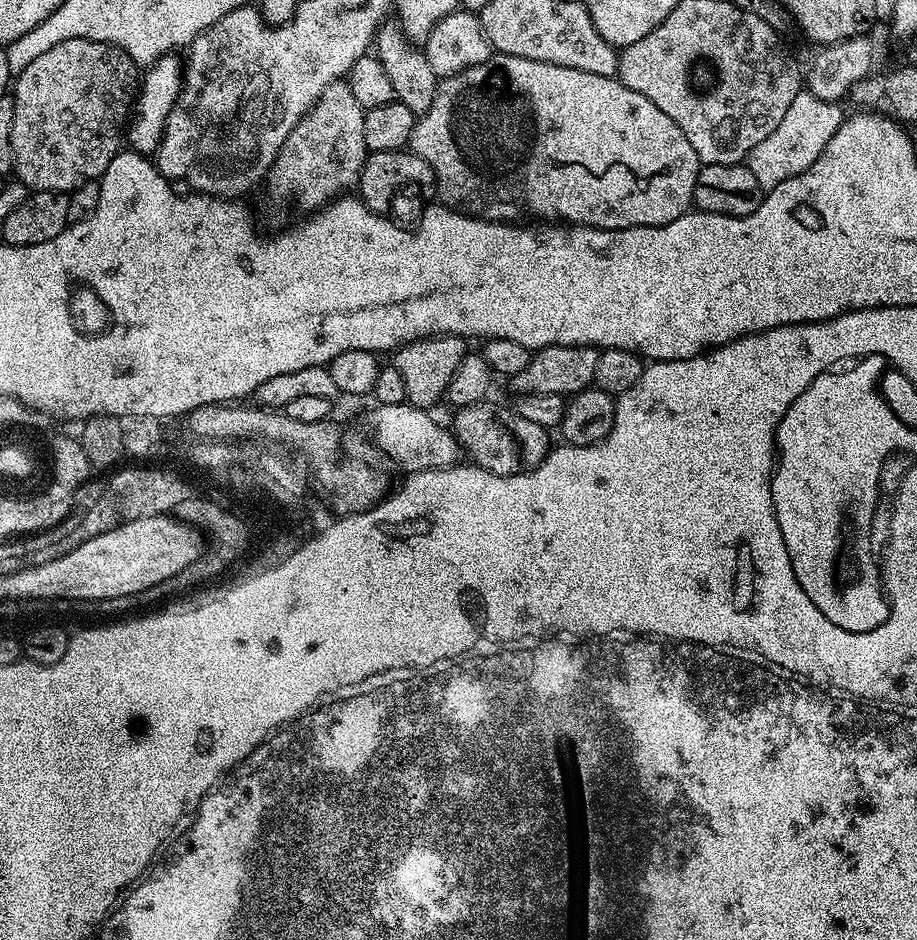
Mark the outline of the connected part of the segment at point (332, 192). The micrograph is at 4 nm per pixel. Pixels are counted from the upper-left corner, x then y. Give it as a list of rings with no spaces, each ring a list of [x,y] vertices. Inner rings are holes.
[[[347,79],[335,80],[333,84],[326,86],[316,105],[301,118],[298,126],[288,135],[278,158],[272,164],[272,169],[268,171],[266,185],[268,184],[269,206],[277,208],[280,212],[293,208],[296,212],[311,214],[320,211],[324,205],[331,204],[349,190],[355,189],[360,183],[360,171],[363,170],[369,154],[366,134],[362,130],[365,111],[358,98],[354,98],[354,90]]]

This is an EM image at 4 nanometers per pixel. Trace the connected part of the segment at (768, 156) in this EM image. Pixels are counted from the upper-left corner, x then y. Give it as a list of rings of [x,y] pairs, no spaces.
[[[800,91],[794,102],[790,102],[790,110],[786,110],[782,122],[778,122],[770,135],[758,142],[754,150],[750,150],[746,161],[750,174],[754,174],[754,178],[758,178],[758,182],[767,190],[786,182],[786,178],[794,178],[810,170],[810,166],[818,162],[818,154],[826,150],[826,142],[830,142],[830,138],[834,138],[834,134],[838,134],[844,125],[846,112],[840,107],[839,103],[826,102],[810,91]]]

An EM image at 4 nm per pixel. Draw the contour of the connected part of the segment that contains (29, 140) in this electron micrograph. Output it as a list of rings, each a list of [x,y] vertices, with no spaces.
[[[66,38],[66,42],[58,42],[58,46],[50,46],[50,50],[46,50],[46,54],[34,58],[34,62],[30,62],[30,66],[26,66],[26,70],[22,70],[15,77],[14,87],[10,92],[14,102],[14,122],[10,130],[10,142],[12,143],[12,166],[15,179],[19,183],[25,184],[32,192],[63,192],[65,194],[71,194],[75,188],[91,180],[99,181],[106,166],[110,166],[110,162],[115,158],[117,152],[121,151],[122,141],[126,136],[126,125],[129,123],[130,113],[134,108],[138,81],[141,76],[141,69],[130,58],[130,54],[126,54],[121,48],[115,48],[105,40]]]

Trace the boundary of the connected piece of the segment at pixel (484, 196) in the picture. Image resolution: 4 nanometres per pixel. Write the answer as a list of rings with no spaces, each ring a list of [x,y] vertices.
[[[493,54],[490,58],[486,58],[486,62],[482,62],[478,66],[472,66],[470,70],[462,70],[453,76],[443,77],[437,83],[434,102],[430,102],[430,110],[426,110],[416,121],[412,131],[410,148],[411,151],[417,152],[419,156],[426,158],[430,162],[430,166],[436,174],[435,191],[440,191],[441,197],[439,196],[439,199],[449,208],[466,212],[469,216],[479,216],[482,220],[498,220],[501,222],[519,221],[523,212],[532,211],[534,215],[540,216],[536,218],[544,222],[563,222],[571,225],[585,224],[591,228],[609,228],[610,230],[633,228],[634,226],[662,226],[663,224],[674,222],[674,218],[684,215],[685,212],[693,207],[692,195],[694,194],[694,186],[698,182],[698,174],[702,167],[694,146],[690,146],[690,138],[686,138],[686,134],[682,134],[682,130],[675,122],[666,114],[662,114],[662,110],[658,110],[658,106],[654,106],[654,102],[650,102],[650,98],[642,98],[642,94],[638,94],[638,90],[630,90],[619,78],[603,76],[602,74],[590,74],[577,68],[554,66],[550,62],[534,62],[530,58],[514,58],[514,54]]]

